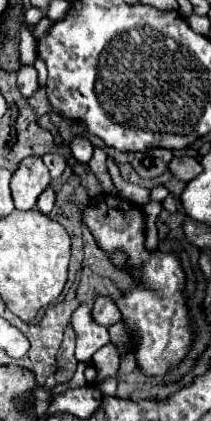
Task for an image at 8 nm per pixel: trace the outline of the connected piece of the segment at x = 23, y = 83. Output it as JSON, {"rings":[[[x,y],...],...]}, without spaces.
{"rings":[[[23,65],[19,69],[19,77],[17,77],[19,89],[25,97],[31,97],[37,89],[39,89],[39,81],[37,81],[37,69],[33,65]]]}

